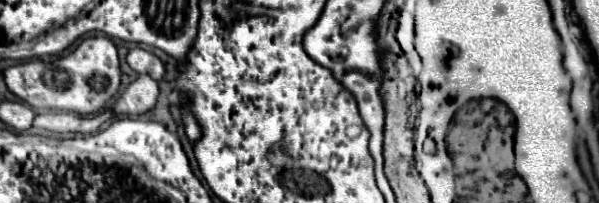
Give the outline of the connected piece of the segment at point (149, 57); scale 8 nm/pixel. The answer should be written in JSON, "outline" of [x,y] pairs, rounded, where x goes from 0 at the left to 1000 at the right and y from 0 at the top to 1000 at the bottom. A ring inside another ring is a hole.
{"outline":[[[220,241],[210,281],[214,320],[234,360],[234,369],[250,369],[257,399],[270,399],[274,369],[277,369],[277,340],[270,320],[270,300],[254,271],[250,251],[240,251],[240,241]]]}

